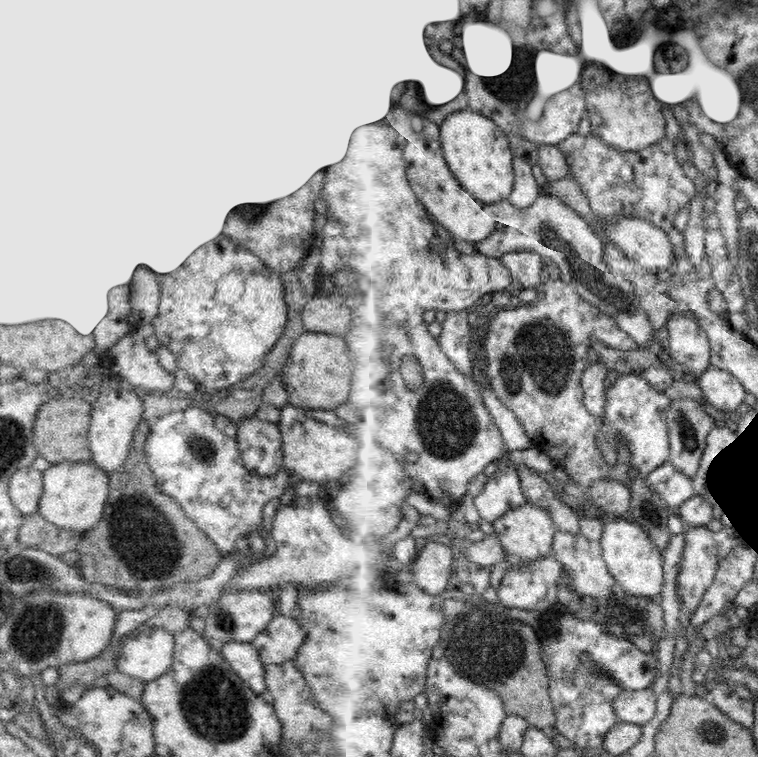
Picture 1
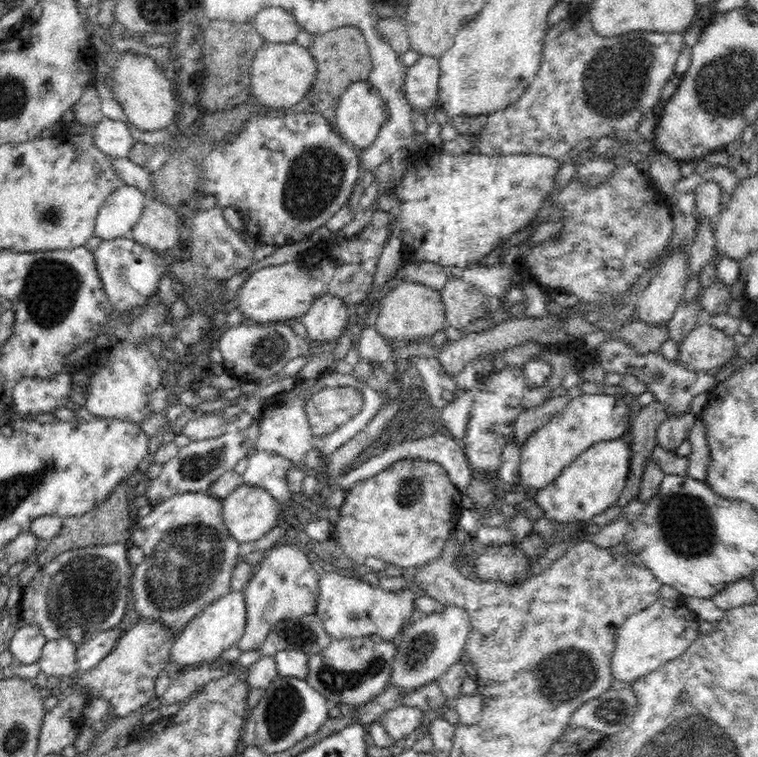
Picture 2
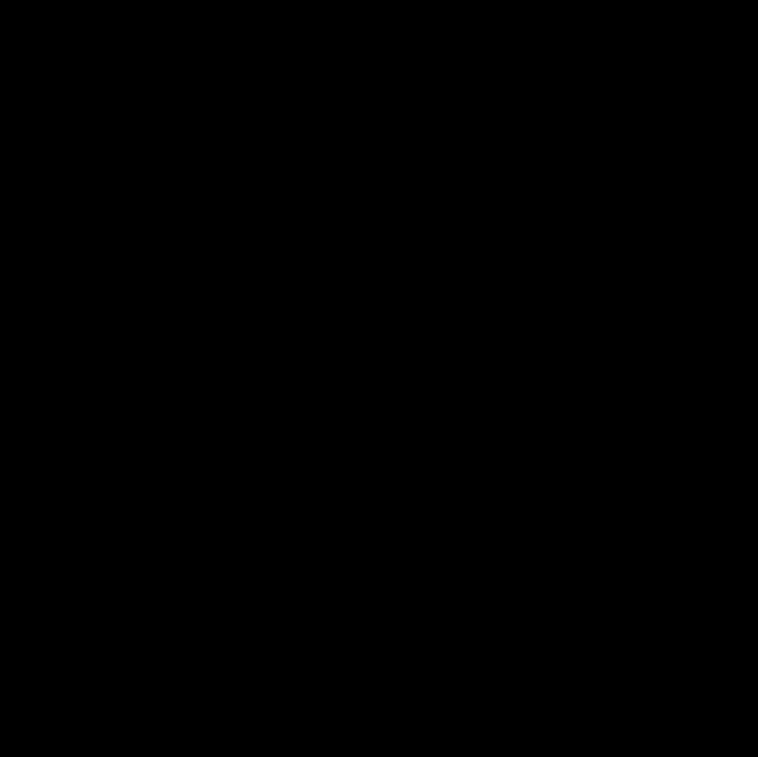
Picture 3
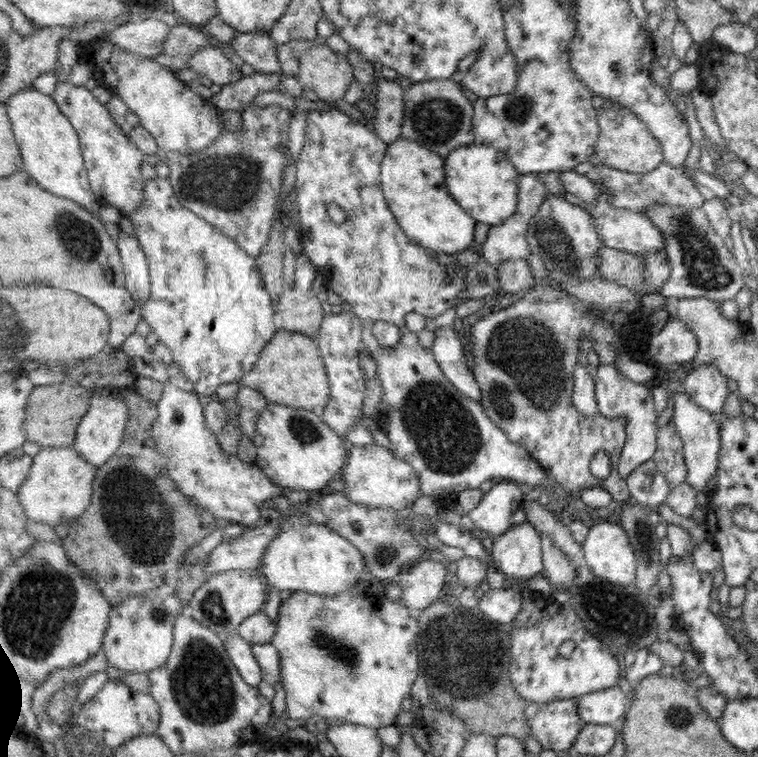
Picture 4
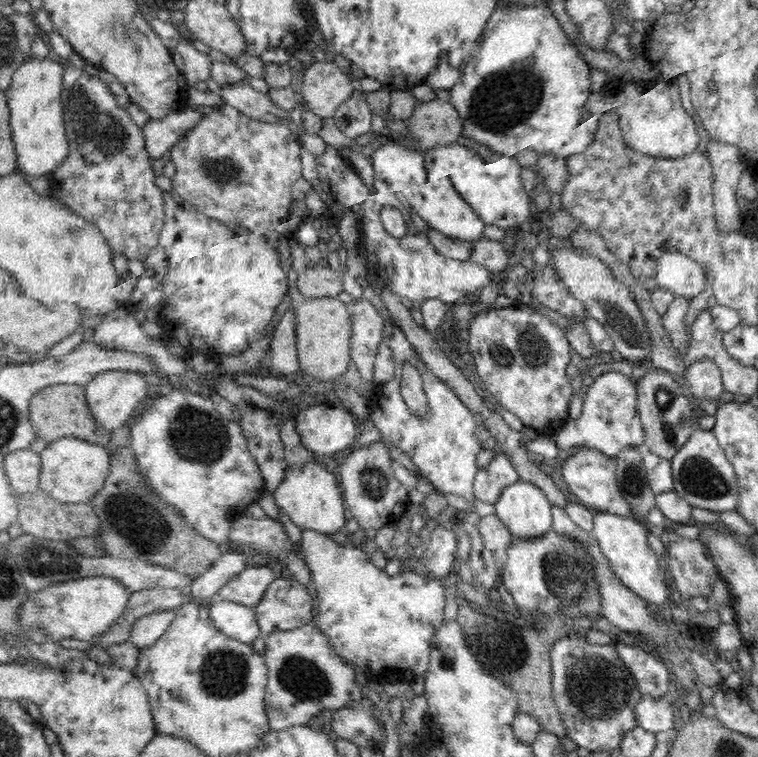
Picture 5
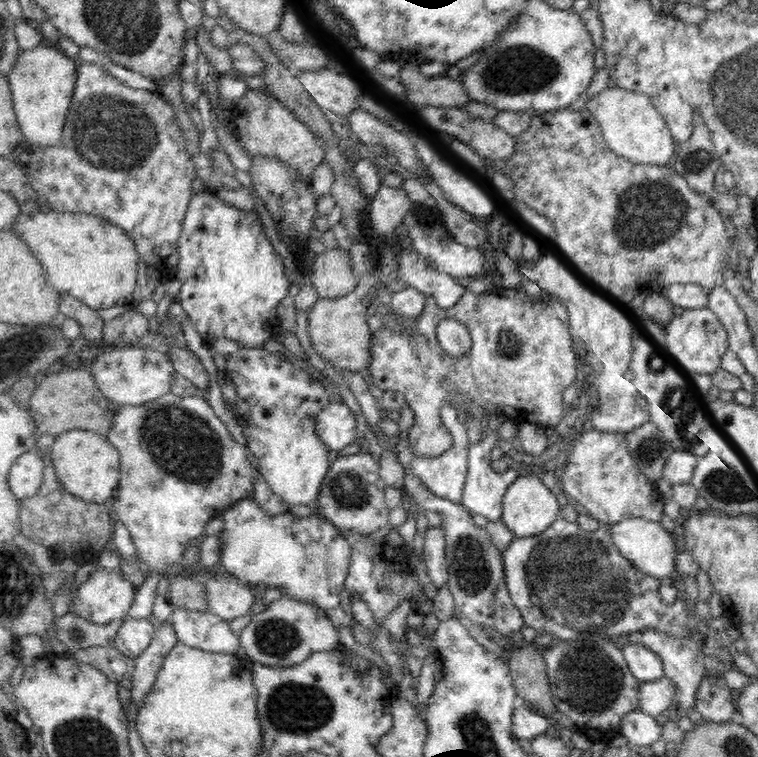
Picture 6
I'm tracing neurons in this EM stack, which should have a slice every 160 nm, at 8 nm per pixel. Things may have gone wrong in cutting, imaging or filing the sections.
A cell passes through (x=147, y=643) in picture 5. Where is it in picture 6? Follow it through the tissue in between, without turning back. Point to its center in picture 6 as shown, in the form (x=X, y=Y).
(x=135, y=637)

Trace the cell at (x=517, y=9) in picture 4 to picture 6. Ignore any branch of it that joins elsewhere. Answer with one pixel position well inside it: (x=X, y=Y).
(x=543, y=63)

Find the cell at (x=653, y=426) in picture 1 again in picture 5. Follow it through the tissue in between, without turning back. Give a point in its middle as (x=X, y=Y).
(x=611, y=420)

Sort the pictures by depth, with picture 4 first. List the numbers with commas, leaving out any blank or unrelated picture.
4, 1, 5, 2, 6

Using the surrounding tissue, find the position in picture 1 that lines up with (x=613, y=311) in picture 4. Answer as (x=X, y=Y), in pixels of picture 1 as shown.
(x=628, y=323)

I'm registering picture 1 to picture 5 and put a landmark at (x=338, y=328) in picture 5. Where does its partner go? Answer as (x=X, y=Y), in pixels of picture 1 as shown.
(x=343, y=356)

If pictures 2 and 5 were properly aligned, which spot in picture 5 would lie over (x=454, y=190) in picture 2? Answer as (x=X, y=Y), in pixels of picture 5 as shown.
(x=211, y=280)

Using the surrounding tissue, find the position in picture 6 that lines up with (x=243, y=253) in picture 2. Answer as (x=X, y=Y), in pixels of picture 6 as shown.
(x=255, y=516)

